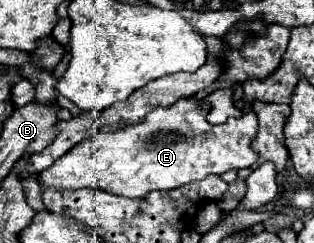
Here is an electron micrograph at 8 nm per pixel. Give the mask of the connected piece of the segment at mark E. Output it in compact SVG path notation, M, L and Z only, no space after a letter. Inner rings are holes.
M186 98L170 106L170 118L164 118L162 108L152 110L148 118L140 124L126 126L122 130L100 130L100 134L88 142L82 142L80 146L72 148L64 158L56 160L48 170L40 172L38 180L42 190L46 188L60 188L60 190L78 190L78 188L92 188L92 190L104 190L110 194L126 196L126 198L142 198L152 190L174 190L184 184L204 180L208 174L224 174L228 170L240 170L250 168L256 164L256 152L250 148L252 140L258 132L258 122L253 108L244 103L240 118L228 118L226 124L210 124L206 122L208 106L198 104L196 98Z

